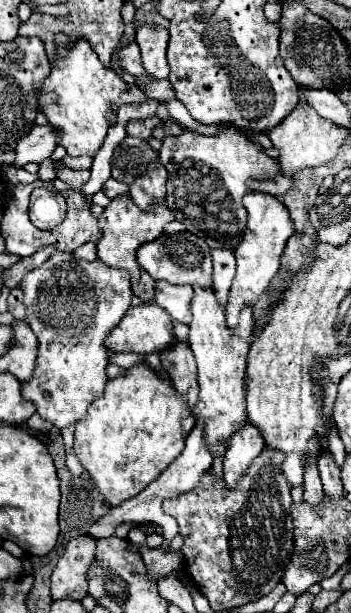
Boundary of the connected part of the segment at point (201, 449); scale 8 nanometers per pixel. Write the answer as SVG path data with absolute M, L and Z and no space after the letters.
M200 423L200 425L196 425L196 427L190 431L190 435L186 437L186 447L184 447L184 451L180 453L180 457L178 457L168 469L164 469L164 473L162 473L156 481L152 481L140 495L132 497L130 501L124 501L124 503L118 505L118 507L112 507L96 525L90 527L88 535L92 535L94 539L110 537L110 535L114 533L114 527L120 525L120 523L126 523L126 521L134 521L134 523L154 523L154 525L160 525L160 527L164 529L164 531L162 531L164 541L161 549L166 551L172 539L178 535L178 525L176 525L176 519L160 519L160 505L162 505L162 501L192 491L192 489L200 483L202 475L210 469L210 465L212 465L212 455L208 453L208 447L206 447L206 443L204 443L204 439L202 439L202 423Z

